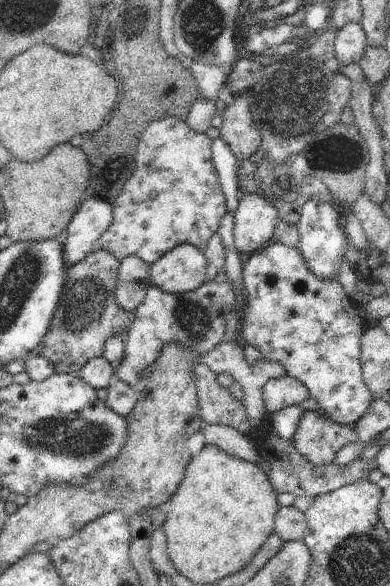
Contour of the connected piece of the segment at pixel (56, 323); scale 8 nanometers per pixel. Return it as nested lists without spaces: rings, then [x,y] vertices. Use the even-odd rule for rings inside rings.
[[[93,250],[83,260],[67,269],[63,283],[63,290],[59,295],[58,307],[51,319],[51,326],[43,340],[39,343],[35,353],[45,357],[53,366],[57,374],[77,374],[91,359],[104,356],[104,346],[112,337],[124,337],[134,321],[132,311],[125,310],[116,302],[116,282],[120,262],[108,250]]]

